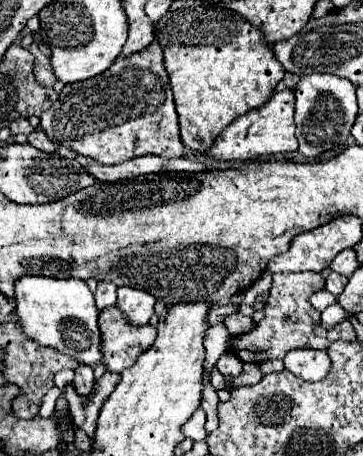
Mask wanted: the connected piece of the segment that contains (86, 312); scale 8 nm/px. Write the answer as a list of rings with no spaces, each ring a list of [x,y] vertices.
[[[20,276],[16,282],[16,322],[20,330],[42,346],[52,346],[58,352],[78,360],[80,364],[100,362],[100,330],[98,310],[94,294],[88,290],[84,280],[58,280],[46,276]]]

